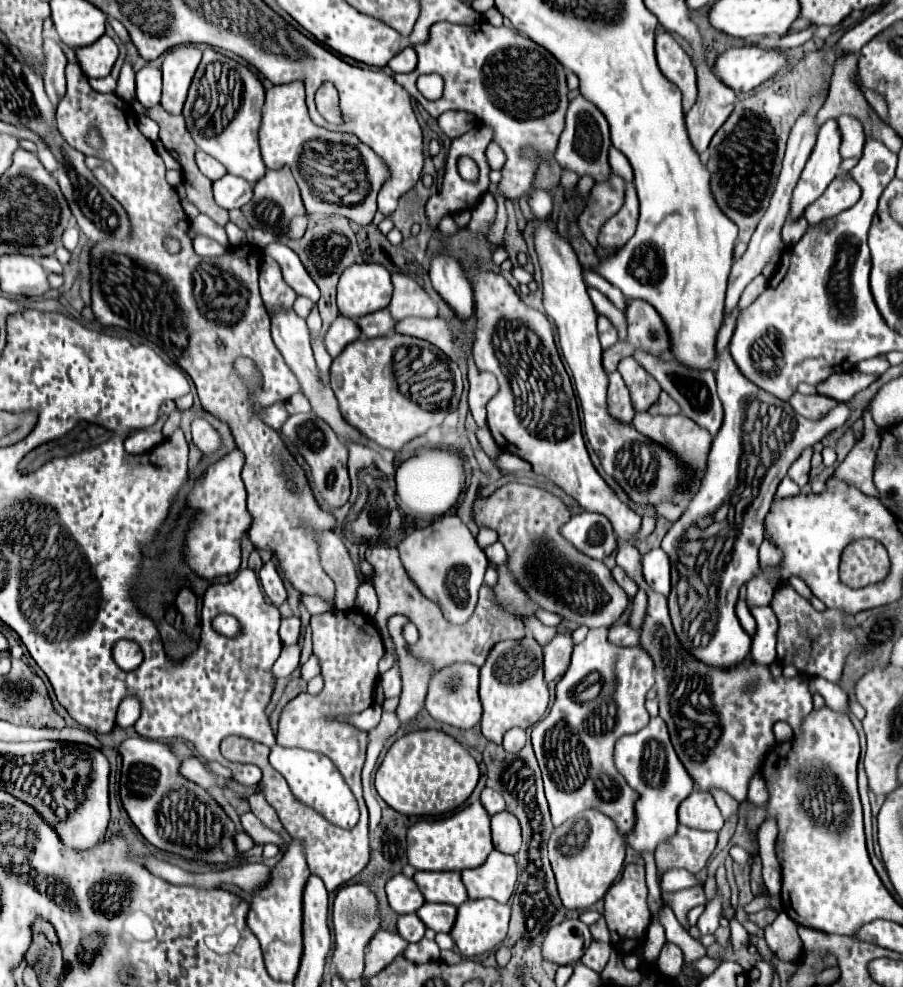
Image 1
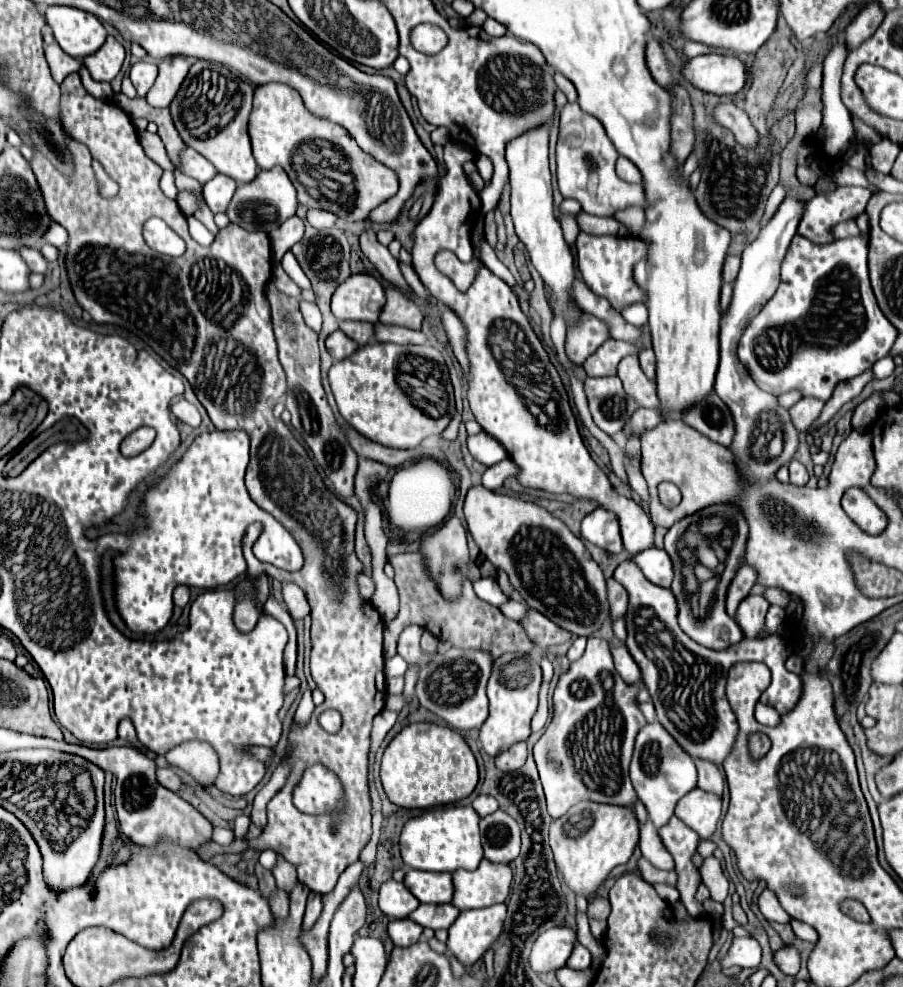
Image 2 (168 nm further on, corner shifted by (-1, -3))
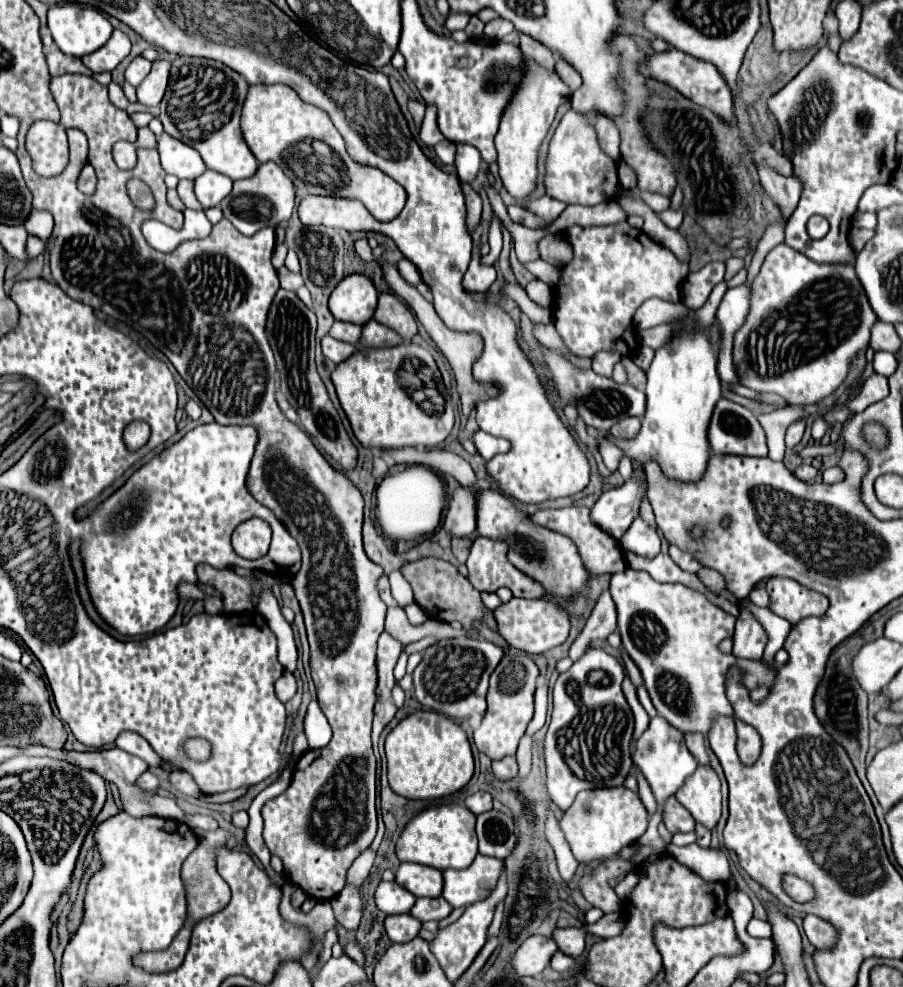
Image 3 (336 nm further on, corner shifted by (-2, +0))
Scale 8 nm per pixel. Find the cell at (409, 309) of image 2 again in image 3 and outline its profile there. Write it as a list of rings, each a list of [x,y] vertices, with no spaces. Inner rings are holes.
[[[380,293],[378,297],[378,309],[374,319],[394,331],[398,331],[406,341],[410,341],[416,335],[416,317],[410,311],[410,307],[398,299],[394,293]]]

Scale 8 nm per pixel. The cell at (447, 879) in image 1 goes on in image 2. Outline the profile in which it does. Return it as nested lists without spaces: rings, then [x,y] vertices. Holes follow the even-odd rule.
[[[407,870],[405,886],[417,896],[419,902],[429,904],[445,904],[453,898],[453,882],[451,874],[447,872],[421,872],[421,870]]]

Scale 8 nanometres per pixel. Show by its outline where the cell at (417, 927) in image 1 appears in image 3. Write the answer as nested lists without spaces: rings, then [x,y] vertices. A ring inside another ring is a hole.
[[[404,913],[404,915],[386,917],[384,927],[386,927],[386,933],[388,933],[392,943],[408,943],[414,937],[418,937],[418,931],[420,931],[422,923],[416,917]]]

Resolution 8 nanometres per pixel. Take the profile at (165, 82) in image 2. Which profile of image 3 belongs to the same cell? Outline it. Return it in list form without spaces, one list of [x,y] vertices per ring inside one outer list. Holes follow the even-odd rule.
[[[160,59],[152,63],[152,71],[148,73],[148,77],[144,79],[144,83],[140,83],[138,87],[138,101],[144,105],[160,105],[166,87],[168,87],[168,79],[170,79],[170,69],[172,63],[168,59]]]

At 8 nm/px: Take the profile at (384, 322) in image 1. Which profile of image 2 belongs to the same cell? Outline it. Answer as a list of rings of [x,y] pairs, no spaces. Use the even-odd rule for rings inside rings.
[[[339,322],[339,330],[343,330],[359,346],[365,346],[373,340],[373,324],[369,322]]]

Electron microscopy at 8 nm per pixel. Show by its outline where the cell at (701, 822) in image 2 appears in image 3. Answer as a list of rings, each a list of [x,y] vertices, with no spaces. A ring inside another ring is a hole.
[[[698,767],[676,793],[676,799],[690,811],[696,823],[704,825],[710,831],[716,827],[720,819],[722,793],[720,779],[712,767]]]

